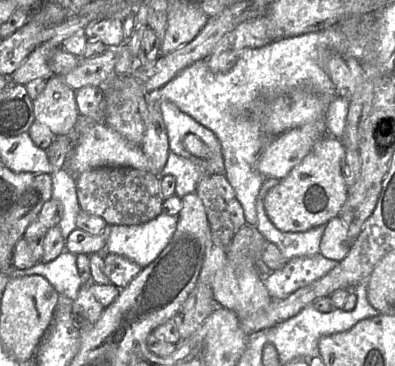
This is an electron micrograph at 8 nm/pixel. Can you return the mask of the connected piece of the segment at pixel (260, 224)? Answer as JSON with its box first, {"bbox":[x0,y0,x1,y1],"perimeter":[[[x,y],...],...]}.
{"bbox":[256,178,339,300],"perimeter":[[[277,178],[265,179],[256,199],[257,230],[268,242],[276,245],[284,258],[288,260],[281,269],[271,271],[267,276],[263,276],[265,287],[273,300],[289,297],[298,289],[325,276],[339,263],[325,258],[320,253],[320,242],[326,225],[321,225],[304,232],[282,232],[269,220],[264,208],[264,199],[267,193],[279,184],[280,180]]]}

